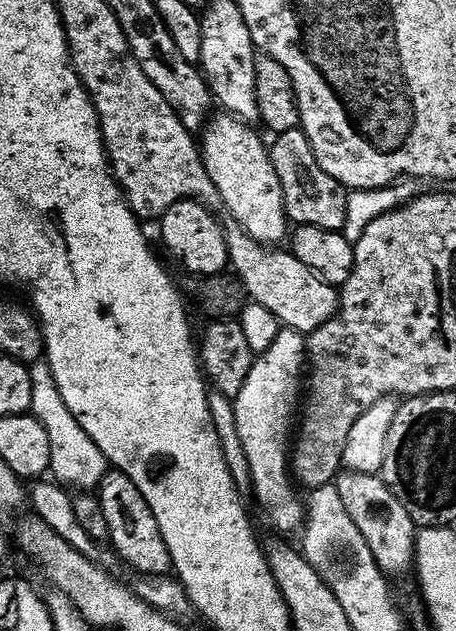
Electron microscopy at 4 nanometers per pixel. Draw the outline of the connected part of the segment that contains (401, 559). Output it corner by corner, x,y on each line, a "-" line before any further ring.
343,469
333,482
337,494
341,496
341,505
345,505
345,513
349,513
349,521
353,521
361,537
365,537
365,545
369,545
369,553
373,553
373,561
379,570
388,577
403,575
406,571
408,574
415,562
417,524
409,517
405,505
401,505
401,501
393,497
382,474
370,475

